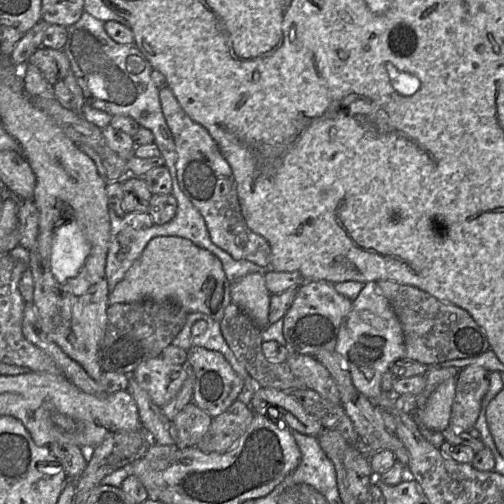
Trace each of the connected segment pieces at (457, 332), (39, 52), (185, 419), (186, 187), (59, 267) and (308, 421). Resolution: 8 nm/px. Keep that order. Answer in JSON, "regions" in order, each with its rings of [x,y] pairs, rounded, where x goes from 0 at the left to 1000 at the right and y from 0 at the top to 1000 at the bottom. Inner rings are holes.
{"regions":[[[[774,556],[746,560],[778,605],[802,659],[804,710],[843,724],[942,710],[972,692],[960,655],[921,613],[881,601],[831,571]]],[[[77,93],[56,117],[77,135],[87,157],[107,169],[137,145],[139,125],[123,99]]],[[[373,800],[341,833],[353,861],[349,883],[355,891],[385,887],[413,855],[421,827],[387,800]]],[[[333,171],[315,179],[315,200],[347,288],[355,371],[401,427],[419,478],[466,516],[488,516],[520,532],[536,532],[536,486],[490,448],[458,333],[431,286],[405,252],[369,228]]],[[[145,433],[109,454],[99,506],[101,538],[117,560],[149,550],[179,502],[181,486]]],[[[512,768],[498,792],[496,810],[506,821],[528,823],[577,855],[609,865],[629,867],[643,851],[633,831],[607,817],[573,778]]]]}

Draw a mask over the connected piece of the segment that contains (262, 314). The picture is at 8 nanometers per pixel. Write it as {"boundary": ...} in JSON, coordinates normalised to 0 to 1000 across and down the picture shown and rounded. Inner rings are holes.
{"boundary":[[[490,544],[458,562],[458,593],[518,655],[534,647],[532,625],[538,583],[524,544]]]}

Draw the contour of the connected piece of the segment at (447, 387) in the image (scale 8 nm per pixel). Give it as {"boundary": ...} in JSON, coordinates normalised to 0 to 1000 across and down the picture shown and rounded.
{"boundary":[[[895,748],[867,766],[839,812],[827,813],[833,845],[875,859],[891,847],[905,764],[907,750]]]}

